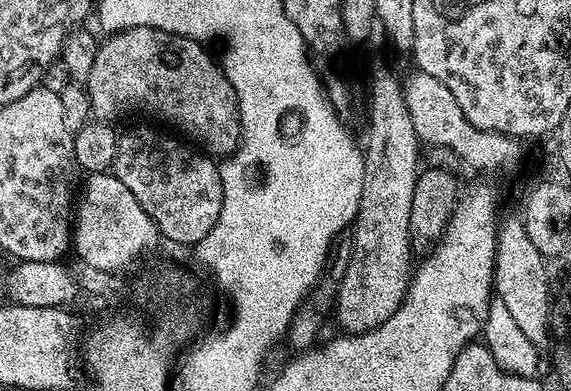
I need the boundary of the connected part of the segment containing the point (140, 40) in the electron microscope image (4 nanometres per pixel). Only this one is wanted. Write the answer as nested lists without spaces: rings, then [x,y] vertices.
[[[148,26],[115,32],[105,39],[99,43],[90,77],[84,82],[93,119],[118,122],[129,112],[143,112],[171,124],[166,125],[171,129],[179,128],[174,130],[183,137],[191,136],[186,138],[195,145],[203,144],[198,146],[211,157],[233,156],[242,138],[236,90],[202,45],[187,36]]]

